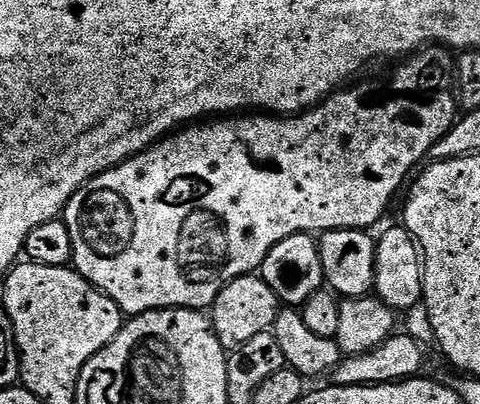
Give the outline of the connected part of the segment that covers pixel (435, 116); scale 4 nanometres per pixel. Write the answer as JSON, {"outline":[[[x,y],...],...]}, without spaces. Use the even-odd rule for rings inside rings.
{"outline":[[[426,46],[398,64],[401,65],[394,70],[393,77],[389,80],[389,96],[381,96],[379,89],[361,84],[358,88],[342,87],[326,100],[322,100],[316,108],[292,116],[233,114],[228,118],[209,118],[204,122],[194,122],[182,127],[157,143],[150,144],[138,156],[131,156],[122,164],[100,172],[71,197],[63,213],[67,230],[71,230],[72,267],[83,279],[115,301],[121,307],[122,313],[130,317],[159,308],[205,310],[212,306],[217,295],[235,278],[256,273],[263,258],[267,258],[270,250],[279,242],[283,242],[283,238],[293,236],[296,232],[320,234],[334,232],[340,228],[372,229],[372,224],[377,224],[384,218],[389,203],[397,196],[397,191],[406,187],[407,181],[422,163],[420,160],[432,153],[435,142],[439,142],[443,134],[451,131],[459,116],[459,105],[455,99],[455,56],[450,49],[444,46]]]}

